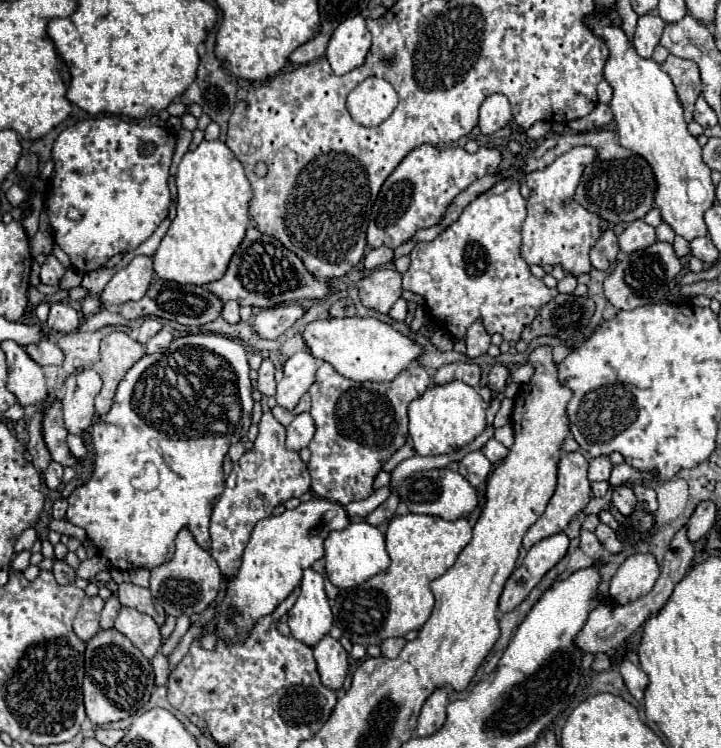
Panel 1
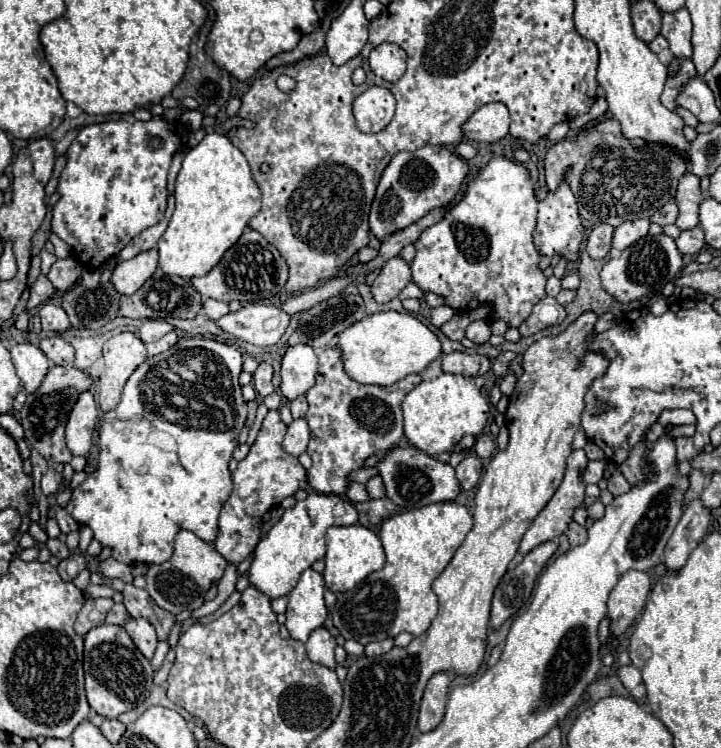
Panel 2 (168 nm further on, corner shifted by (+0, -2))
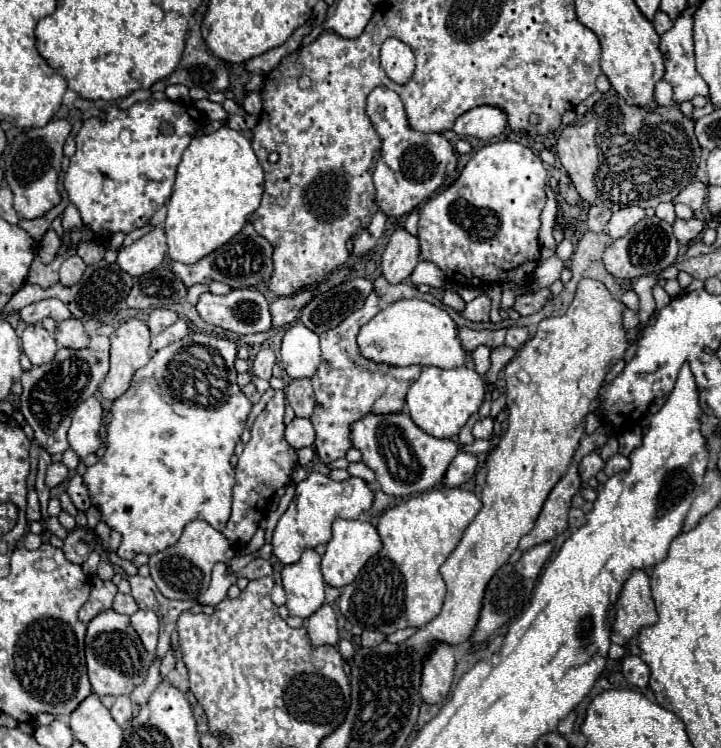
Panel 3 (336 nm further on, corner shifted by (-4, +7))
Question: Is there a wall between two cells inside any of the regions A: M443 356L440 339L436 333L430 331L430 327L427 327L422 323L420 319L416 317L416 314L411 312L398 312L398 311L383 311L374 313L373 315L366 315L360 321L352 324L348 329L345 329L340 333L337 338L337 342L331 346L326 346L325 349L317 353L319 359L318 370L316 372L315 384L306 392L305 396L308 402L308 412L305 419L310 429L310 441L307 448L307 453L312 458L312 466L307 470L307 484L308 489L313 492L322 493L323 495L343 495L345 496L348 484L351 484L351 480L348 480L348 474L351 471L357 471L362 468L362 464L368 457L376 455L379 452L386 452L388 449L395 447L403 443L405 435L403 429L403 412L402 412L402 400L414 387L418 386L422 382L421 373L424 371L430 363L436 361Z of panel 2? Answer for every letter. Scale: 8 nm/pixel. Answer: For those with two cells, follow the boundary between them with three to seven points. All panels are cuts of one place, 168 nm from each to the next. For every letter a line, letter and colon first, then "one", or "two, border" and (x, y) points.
A: two, border (336, 343), (343, 369), (358, 382), (386, 385), (407, 374), (419, 374)

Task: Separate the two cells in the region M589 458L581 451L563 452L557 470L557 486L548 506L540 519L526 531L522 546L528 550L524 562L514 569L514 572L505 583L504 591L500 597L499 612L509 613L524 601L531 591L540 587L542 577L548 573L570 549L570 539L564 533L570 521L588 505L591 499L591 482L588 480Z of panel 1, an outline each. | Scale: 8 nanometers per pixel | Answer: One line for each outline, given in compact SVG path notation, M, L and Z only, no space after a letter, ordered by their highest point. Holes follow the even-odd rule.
M581 451L563 452L557 470L557 486L548 506L540 519L526 531L522 546L530 550L538 541L542 541L550 535L563 533L570 521L588 505L591 499L591 482L588 480L589 458Z
M556 533L535 543L528 550L524 562L514 569L505 583L500 597L499 612L509 613L524 601L531 591L540 587L542 577L548 573L570 549L570 539L566 533Z

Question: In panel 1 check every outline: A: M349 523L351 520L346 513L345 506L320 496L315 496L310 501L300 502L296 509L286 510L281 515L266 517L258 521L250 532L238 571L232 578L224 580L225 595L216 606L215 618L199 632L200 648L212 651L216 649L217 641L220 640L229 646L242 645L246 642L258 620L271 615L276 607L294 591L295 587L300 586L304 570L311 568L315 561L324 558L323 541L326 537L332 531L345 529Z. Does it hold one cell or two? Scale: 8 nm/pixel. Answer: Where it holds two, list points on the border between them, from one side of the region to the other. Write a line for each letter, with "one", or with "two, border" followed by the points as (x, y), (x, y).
A: one

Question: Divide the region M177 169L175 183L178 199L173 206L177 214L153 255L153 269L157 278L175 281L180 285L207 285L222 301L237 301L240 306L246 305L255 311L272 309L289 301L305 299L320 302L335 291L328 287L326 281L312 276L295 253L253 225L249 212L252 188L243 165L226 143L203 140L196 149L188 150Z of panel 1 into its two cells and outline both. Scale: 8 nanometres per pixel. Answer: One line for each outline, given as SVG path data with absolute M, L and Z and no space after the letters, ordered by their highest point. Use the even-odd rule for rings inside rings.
M203 140L196 149L188 150L177 169L175 183L178 199L177 204L173 206L177 214L159 244L156 254L153 255L153 269L159 279L175 281L180 285L208 285L224 277L233 253L236 253L247 229L253 224L249 212L252 188L243 165L227 144L220 140Z
M253 224L247 229L236 253L233 253L224 277L207 287L224 302L237 301L240 306L246 305L255 311L272 309L289 301L305 299L320 302L335 291L328 287L326 281L312 276L295 253L281 245L275 237L260 232Z

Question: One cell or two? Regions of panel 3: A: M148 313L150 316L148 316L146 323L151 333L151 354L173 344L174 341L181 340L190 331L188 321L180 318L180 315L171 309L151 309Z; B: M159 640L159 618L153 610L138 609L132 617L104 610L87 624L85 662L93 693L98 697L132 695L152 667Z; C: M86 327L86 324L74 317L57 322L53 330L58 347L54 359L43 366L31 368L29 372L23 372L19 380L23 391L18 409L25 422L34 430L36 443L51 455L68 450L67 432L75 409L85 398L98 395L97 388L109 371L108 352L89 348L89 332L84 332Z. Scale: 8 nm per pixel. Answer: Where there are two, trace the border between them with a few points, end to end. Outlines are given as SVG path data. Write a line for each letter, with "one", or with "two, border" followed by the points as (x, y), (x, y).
A: two, border (179, 318), (158, 333), (151, 335)
B: two, border (131, 617), (131, 625), (143, 647), (153, 656)
C: two, border (58, 348), (60, 346), (71, 349), (88, 348)

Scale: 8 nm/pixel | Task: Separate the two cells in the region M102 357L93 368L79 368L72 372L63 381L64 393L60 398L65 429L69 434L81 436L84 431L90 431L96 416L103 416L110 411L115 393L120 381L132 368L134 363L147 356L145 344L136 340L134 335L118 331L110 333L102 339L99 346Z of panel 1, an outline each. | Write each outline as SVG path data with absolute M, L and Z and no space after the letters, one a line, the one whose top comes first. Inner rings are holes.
M118 331L102 339L99 346L102 357L93 368L103 381L102 388L95 397L95 414L103 416L110 411L120 381L134 363L147 356L145 344L136 340L134 335Z
M79 368L63 381L64 393L60 398L65 429L69 434L81 436L90 431L96 419L95 397L103 381L94 368Z

